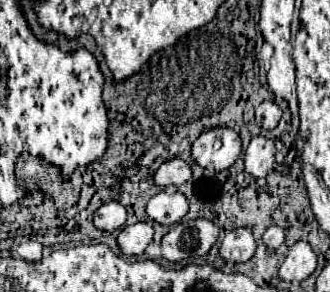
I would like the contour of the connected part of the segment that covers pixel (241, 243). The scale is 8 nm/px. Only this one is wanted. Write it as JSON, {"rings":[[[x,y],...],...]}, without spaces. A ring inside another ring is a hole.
{"rings":[[[237,228],[227,232],[219,246],[221,258],[229,264],[241,264],[247,262],[255,254],[255,240],[249,228]]]}

